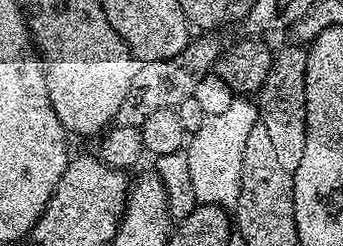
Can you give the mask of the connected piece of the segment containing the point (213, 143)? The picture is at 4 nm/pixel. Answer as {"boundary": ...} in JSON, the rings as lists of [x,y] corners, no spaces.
{"boundary":[[[248,97],[233,98],[232,104],[223,113],[206,115],[202,129],[191,132],[186,150],[197,204],[235,208],[240,196],[242,153],[245,152],[246,136],[256,123],[261,122],[261,108],[257,105],[255,107],[252,102]]]}

